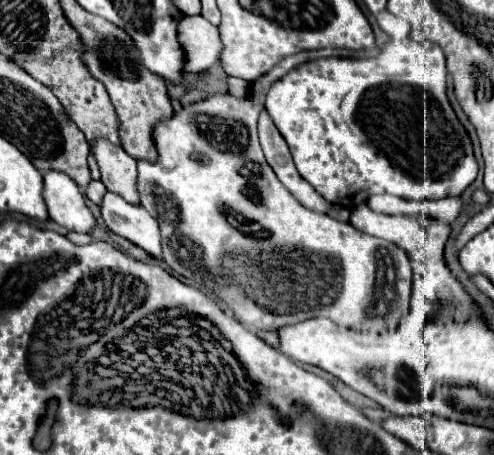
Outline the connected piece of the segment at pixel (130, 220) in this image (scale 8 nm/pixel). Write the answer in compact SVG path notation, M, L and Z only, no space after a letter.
M106 191L100 203L100 215L108 231L142 247L152 257L162 259L158 223L144 207L126 203L120 195Z

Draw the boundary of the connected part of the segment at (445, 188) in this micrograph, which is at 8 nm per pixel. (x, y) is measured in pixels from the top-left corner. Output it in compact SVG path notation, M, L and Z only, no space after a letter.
M388 41L380 55L366 59L328 57L308 61L270 87L266 111L286 139L300 175L328 203L340 203L348 209L366 203L376 193L390 193L402 199L444 199L460 195L478 173L472 141L446 95L444 53L430 41Z

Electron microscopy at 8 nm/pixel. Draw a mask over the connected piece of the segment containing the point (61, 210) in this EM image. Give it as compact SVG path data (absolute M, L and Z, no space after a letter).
M62 171L44 173L42 197L50 219L54 219L58 225L78 233L92 231L94 217L84 203L80 187L68 175Z

